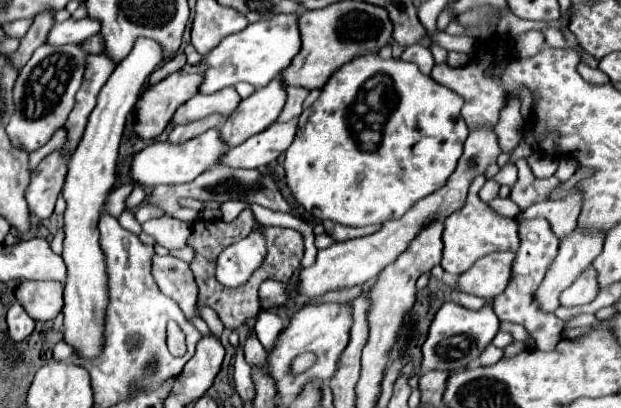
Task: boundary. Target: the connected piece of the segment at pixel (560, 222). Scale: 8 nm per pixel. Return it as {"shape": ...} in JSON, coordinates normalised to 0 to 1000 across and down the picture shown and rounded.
{"shape":[[[923,458],[910,488],[865,498],[865,502],[845,512],[842,522],[836,522],[833,537],[836,532],[845,532],[845,537],[878,532],[887,547],[890,571],[903,586],[907,576],[913,576],[916,566],[923,566],[929,556],[929,532],[936,522],[936,502],[939,502],[939,478],[936,473],[939,468]]]}

